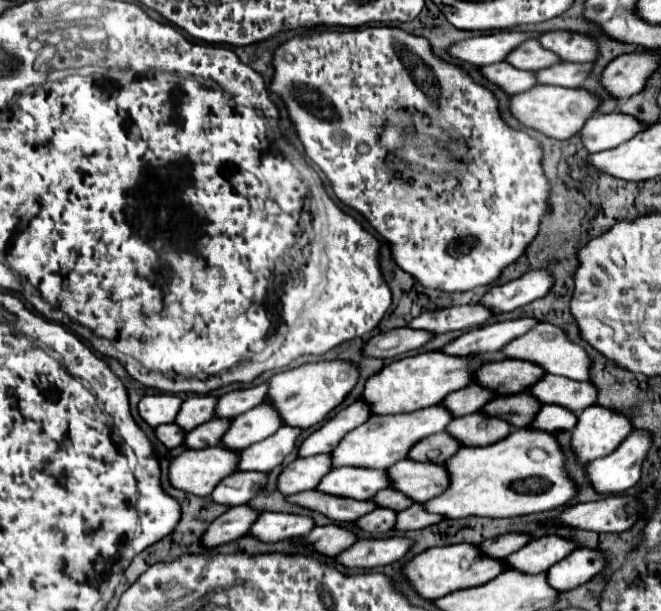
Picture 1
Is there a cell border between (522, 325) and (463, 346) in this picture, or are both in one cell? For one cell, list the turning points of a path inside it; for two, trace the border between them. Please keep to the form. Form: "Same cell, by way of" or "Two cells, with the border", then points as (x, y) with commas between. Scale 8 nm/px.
Same cell, by way of (466, 340)

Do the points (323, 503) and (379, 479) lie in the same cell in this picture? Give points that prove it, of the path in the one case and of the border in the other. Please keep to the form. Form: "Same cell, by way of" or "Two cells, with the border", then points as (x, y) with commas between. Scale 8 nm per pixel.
Two cells, with the border (316, 489), (323, 494), (330, 494), (339, 498), (352, 498), (353, 500), (360, 501), (370, 500)

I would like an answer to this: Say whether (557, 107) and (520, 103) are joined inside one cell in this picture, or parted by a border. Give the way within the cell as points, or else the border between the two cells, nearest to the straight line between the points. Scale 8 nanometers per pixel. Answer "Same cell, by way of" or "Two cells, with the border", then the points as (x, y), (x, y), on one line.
Same cell, by way of (539, 105)

